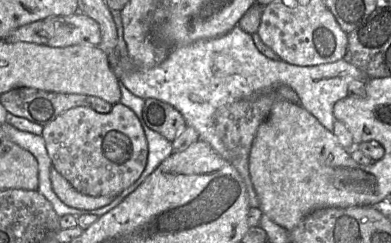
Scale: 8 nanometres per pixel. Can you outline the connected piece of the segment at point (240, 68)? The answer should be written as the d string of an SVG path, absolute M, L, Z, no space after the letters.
M239 26L220 37L172 48L165 61L150 69L134 67L124 38L118 38L117 56L119 60L115 67L115 75L126 88L140 98L155 98L176 108L187 126L197 131L199 139L207 142L236 168L245 183L249 206L259 208L259 199L250 177L249 156L239 156L225 147L215 130L216 111L237 100L274 91L274 87L286 85L297 93L301 106L324 128L332 131L335 121L334 104L347 97L347 88L352 80L368 79L360 69L345 59L315 66L297 66L282 60L273 61L257 50L252 35L244 32Z

